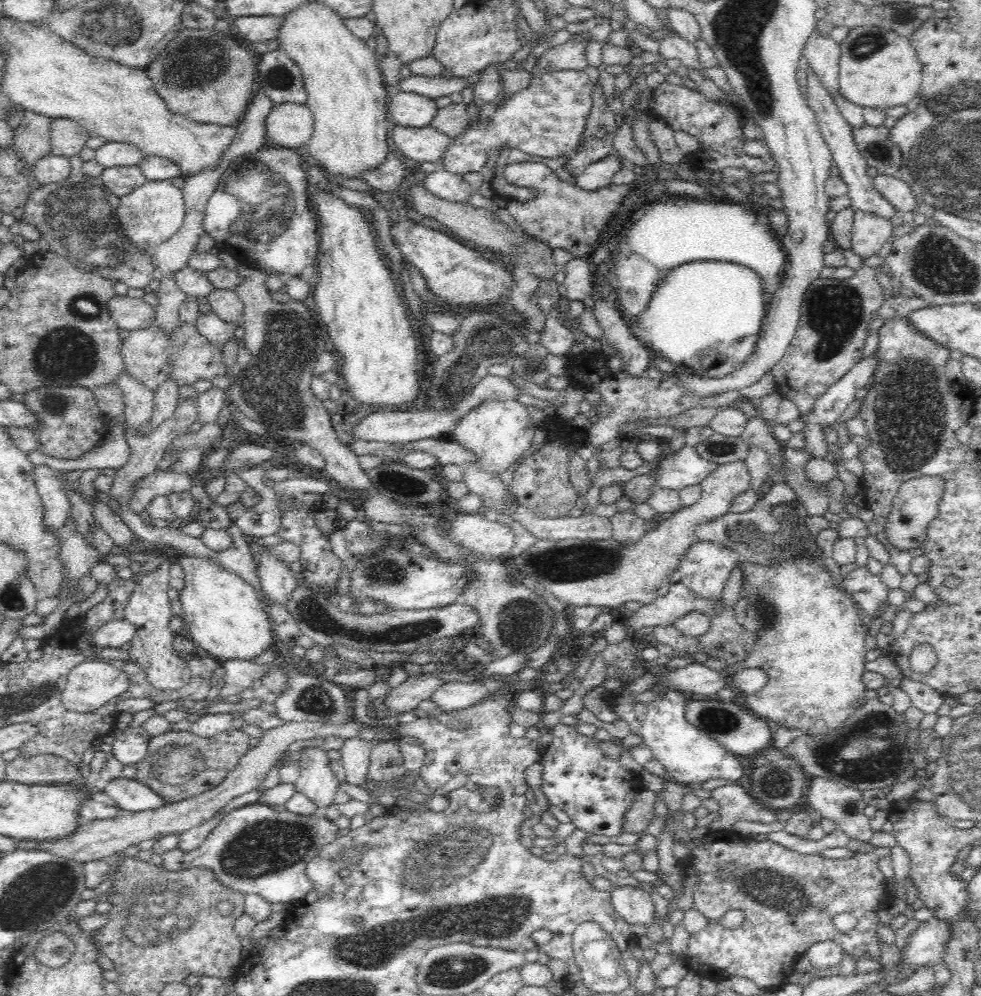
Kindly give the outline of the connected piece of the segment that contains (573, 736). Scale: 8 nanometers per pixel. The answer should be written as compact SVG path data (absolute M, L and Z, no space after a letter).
M566 722L557 723L552 729L550 729L552 733L552 742L547 745L546 752L541 758L541 764L544 767L542 770L542 792L548 801L550 801L550 805L558 806L562 811L564 811L570 819L572 819L572 823L578 828L580 831L584 831L586 834L592 835L602 835L603 837L618 837L624 833L622 831L622 824L624 824L624 814L628 812L628 806L632 806L632 802L636 800L636 794L641 789L638 784L638 774L635 774L633 771L628 770L627 768L622 767L618 760L614 760L608 758L606 755L606 751L600 748L600 742L594 737L589 737L587 735L582 735L576 731L576 727L572 725L568 725Z

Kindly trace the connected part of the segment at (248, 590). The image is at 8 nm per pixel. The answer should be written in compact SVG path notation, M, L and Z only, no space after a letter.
M176 556L184 570L184 588L179 591L181 617L185 635L192 640L200 654L208 654L220 662L254 660L277 644L271 624L255 589L239 574L229 572L215 556Z

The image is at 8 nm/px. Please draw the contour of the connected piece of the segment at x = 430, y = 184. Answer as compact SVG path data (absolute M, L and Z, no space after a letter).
M441 164L434 172L426 173L423 185L434 196L444 197L444 199L451 201L468 201L470 194L472 194L472 189L464 180L463 174L448 171Z

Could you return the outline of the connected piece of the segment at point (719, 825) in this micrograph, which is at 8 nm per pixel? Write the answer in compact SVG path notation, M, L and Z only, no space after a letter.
M724 784L710 790L710 796L720 807L721 818L711 824L711 832L731 831L738 821L770 824L775 821L775 810L760 807L739 785Z

